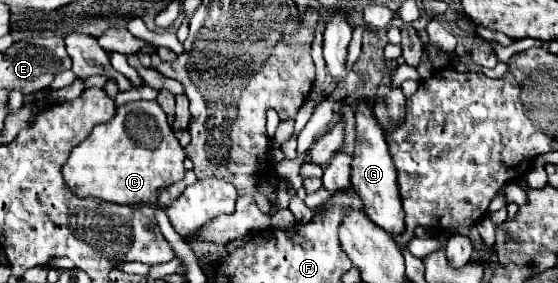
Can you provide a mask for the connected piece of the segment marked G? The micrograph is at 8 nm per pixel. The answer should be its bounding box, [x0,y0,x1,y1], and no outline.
[351,106,403,234]

